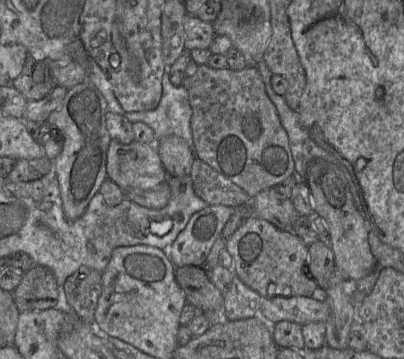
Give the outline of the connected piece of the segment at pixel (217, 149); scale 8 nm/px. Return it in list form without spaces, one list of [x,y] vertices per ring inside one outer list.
[[[199,65],[190,79],[188,95],[196,158],[239,186],[250,198],[295,175],[288,134],[256,66],[231,70]]]

